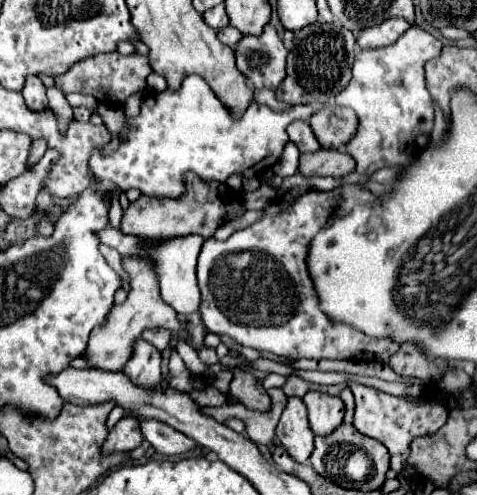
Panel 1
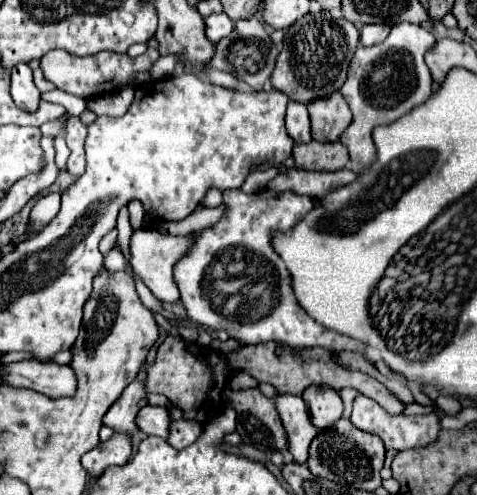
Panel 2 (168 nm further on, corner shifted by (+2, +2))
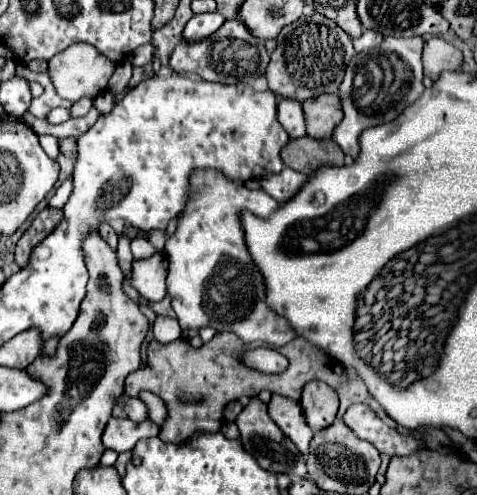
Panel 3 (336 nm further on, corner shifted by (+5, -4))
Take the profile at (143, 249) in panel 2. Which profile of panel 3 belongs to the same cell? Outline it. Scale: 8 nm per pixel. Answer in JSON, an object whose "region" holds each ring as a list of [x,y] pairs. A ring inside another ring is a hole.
{"region":[[[164,253],[132,263],[132,287],[148,301],[162,301],[166,295],[168,261]]]}

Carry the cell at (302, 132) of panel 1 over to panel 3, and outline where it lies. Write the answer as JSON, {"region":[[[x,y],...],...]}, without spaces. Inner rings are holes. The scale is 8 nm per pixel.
{"region":[[[280,99],[278,101],[278,121],[286,129],[290,139],[298,139],[298,137],[306,135],[302,103],[298,103],[296,99]]]}

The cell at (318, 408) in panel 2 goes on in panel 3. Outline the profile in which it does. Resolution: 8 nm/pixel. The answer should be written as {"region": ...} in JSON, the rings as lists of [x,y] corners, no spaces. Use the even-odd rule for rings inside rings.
{"region":[[[310,381],[304,385],[300,405],[302,405],[304,417],[306,417],[306,423],[310,425],[310,429],[322,431],[336,419],[338,395],[326,383]]]}

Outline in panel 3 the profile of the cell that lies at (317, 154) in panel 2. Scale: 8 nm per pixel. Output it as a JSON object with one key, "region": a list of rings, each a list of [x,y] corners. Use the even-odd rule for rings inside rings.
{"region":[[[290,139],[282,149],[282,161],[294,171],[304,175],[314,173],[320,165],[344,165],[344,151],[334,143],[334,139]]]}

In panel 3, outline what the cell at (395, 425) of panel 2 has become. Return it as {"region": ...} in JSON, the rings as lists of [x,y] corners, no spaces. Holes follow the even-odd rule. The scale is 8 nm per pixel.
{"region":[[[350,405],[344,413],[344,423],[356,433],[356,437],[372,443],[380,453],[392,455],[410,455],[422,449],[422,441],[412,435],[400,435],[396,429],[390,429],[368,405]]]}

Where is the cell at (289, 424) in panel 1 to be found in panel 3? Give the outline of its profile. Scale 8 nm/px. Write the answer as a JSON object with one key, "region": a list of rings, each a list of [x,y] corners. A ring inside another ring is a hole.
{"region":[[[272,395],[268,403],[268,415],[282,429],[282,433],[292,439],[292,443],[302,451],[302,455],[308,455],[308,447],[314,433],[310,431],[302,415],[300,403],[282,395]]]}

